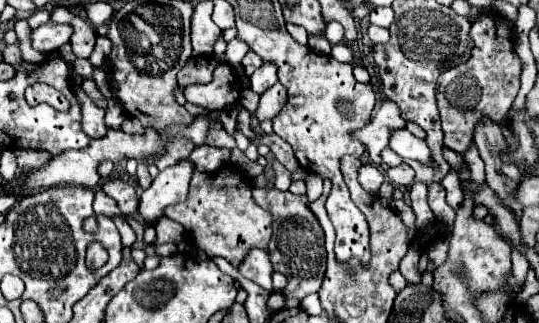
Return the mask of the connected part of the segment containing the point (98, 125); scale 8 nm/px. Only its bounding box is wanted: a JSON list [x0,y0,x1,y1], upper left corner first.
[78,90,106,138]

